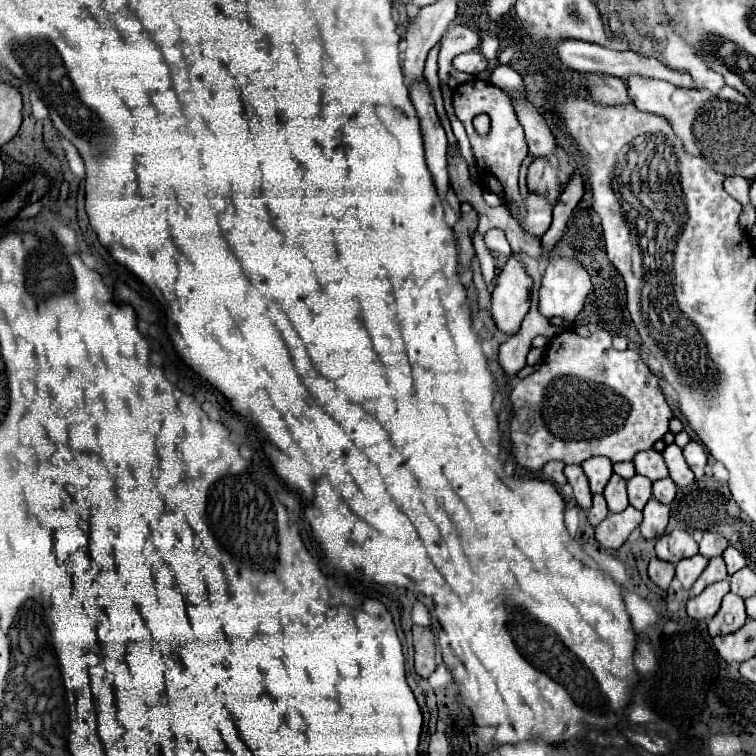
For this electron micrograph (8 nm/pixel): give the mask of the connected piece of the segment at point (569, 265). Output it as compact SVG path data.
M552 256L538 290L538 312L546 318L560 316L574 322L578 312L584 308L590 288L592 284L586 268L570 258Z

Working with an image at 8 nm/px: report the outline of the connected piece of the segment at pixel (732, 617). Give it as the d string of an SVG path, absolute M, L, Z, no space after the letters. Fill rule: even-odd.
M728 592L722 600L718 614L708 622L708 632L710 632L710 636L730 634L730 632L742 628L746 618L748 618L748 614L744 608L744 600L736 594Z

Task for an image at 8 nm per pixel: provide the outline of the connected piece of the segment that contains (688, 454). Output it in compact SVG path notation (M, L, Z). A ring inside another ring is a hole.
M688 442L684 446L684 458L690 466L690 470L696 474L696 478L704 476L704 466L706 466L706 450L700 442Z

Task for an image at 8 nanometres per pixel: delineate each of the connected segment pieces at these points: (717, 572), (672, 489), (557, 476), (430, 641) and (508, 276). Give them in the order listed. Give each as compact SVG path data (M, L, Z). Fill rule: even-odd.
M712 558L706 566L706 570L700 574L700 578L694 582L692 586L692 594L700 594L708 584L714 584L714 582L720 582L728 578L728 572L726 572L726 564L722 558Z
M662 478L658 482L654 482L654 498L660 500L662 504L670 504L676 496L676 484L672 478Z
M558 460L548 462L548 464L542 468L542 472L544 472L544 476L546 476L548 480L552 480L556 486L566 484L566 476L564 476L564 464L562 464L562 462L558 462Z
M414 626L414 670L418 676L428 678L436 668L436 648L434 648L434 634L430 628Z
M514 254L504 264L496 288L492 292L492 316L496 326L504 334L516 334L528 308L530 308L530 290L532 278L526 274L526 268L520 258Z

